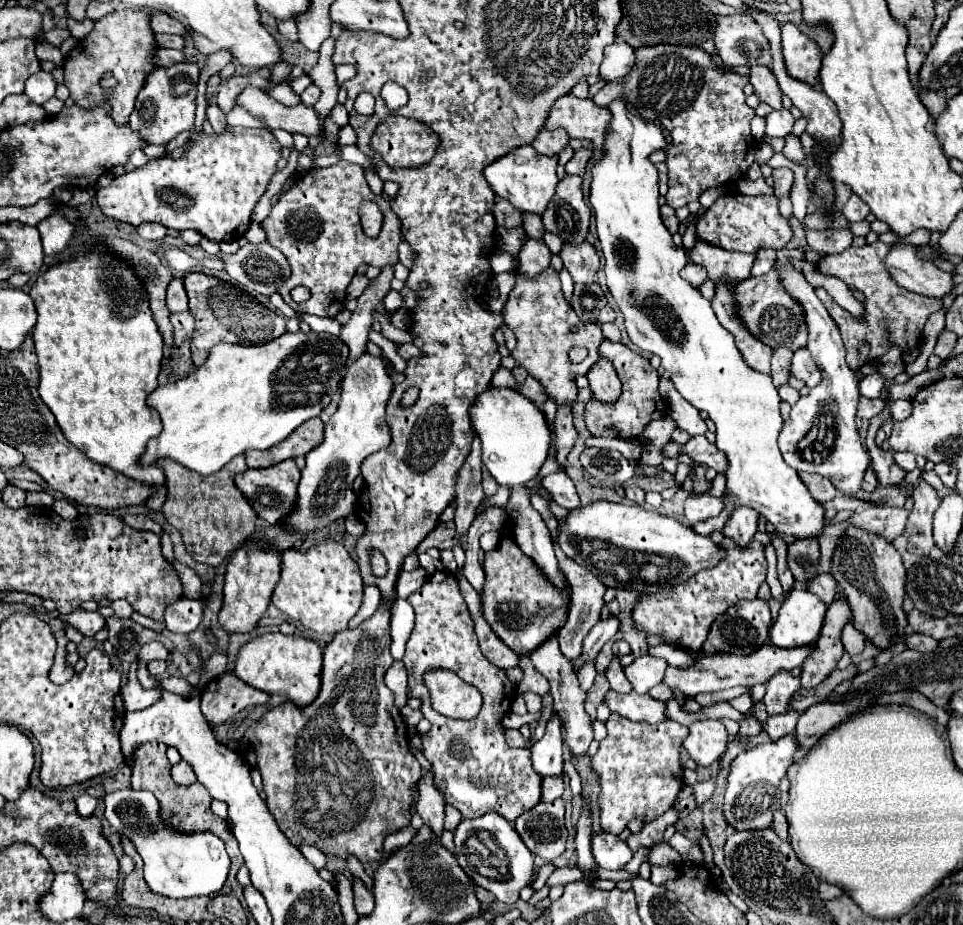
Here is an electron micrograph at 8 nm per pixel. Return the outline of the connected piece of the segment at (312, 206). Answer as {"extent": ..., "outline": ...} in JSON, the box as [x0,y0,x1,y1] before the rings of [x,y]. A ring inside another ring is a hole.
{"extent":[262,161,400,317],"outline":[[[340,161],[326,169],[312,167],[300,175],[290,189],[280,195],[262,227],[266,231],[266,241],[280,249],[292,267],[290,279],[280,285],[278,293],[298,313],[336,317],[338,311],[344,309],[346,287],[362,263],[378,265],[380,269],[398,263],[400,221],[392,213],[390,203],[382,195],[370,191],[362,167],[348,161]],[[364,201],[374,201],[384,215],[382,231],[376,239],[370,239],[362,229],[358,207]],[[296,285],[310,289],[312,297],[306,303],[292,301],[290,291]]]}

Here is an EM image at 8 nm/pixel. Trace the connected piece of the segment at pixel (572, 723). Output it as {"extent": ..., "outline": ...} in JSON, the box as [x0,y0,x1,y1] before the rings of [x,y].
{"extent":[530,637,592,759],"outline":[[[552,637],[552,641],[546,641],[546,645],[532,651],[530,659],[532,659],[532,665],[536,667],[536,671],[542,673],[550,681],[550,693],[554,697],[554,709],[560,711],[560,715],[564,719],[564,741],[566,741],[572,757],[574,759],[584,757],[588,751],[588,745],[592,741],[592,719],[584,711],[586,693],[580,689],[578,679],[572,673],[572,663],[558,649],[558,637]]]}

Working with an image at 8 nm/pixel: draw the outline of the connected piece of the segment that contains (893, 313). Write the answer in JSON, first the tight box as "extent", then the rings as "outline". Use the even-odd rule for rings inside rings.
{"extent":[818,241,942,369],"outline":[[[876,241],[876,243],[864,245],[860,249],[848,247],[842,253],[826,255],[826,259],[818,265],[820,273],[836,275],[844,283],[854,285],[856,289],[860,289],[866,295],[866,309],[870,311],[870,313],[866,313],[866,321],[862,323],[862,321],[856,321],[856,319],[848,317],[852,329],[840,329],[844,345],[846,345],[846,351],[848,351],[846,353],[846,361],[848,361],[848,365],[852,369],[856,369],[856,349],[864,341],[870,343],[870,357],[868,357],[868,361],[884,355],[892,343],[900,345],[902,351],[916,349],[918,343],[920,343],[920,333],[922,333],[924,323],[928,321],[928,317],[934,311],[942,309],[942,299],[916,295],[916,293],[904,291],[898,285],[894,285],[894,281],[888,277],[888,271],[884,269],[884,255],[886,253],[888,253],[888,245]]]}

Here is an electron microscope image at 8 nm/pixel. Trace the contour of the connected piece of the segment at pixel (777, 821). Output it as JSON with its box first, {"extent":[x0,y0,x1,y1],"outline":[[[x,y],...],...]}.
{"extent":[772,811,788,839],"outline":[[[776,811],[776,813],[774,813],[772,829],[778,833],[778,837],[780,837],[780,839],[788,839],[788,821],[786,821],[784,811]]]}

